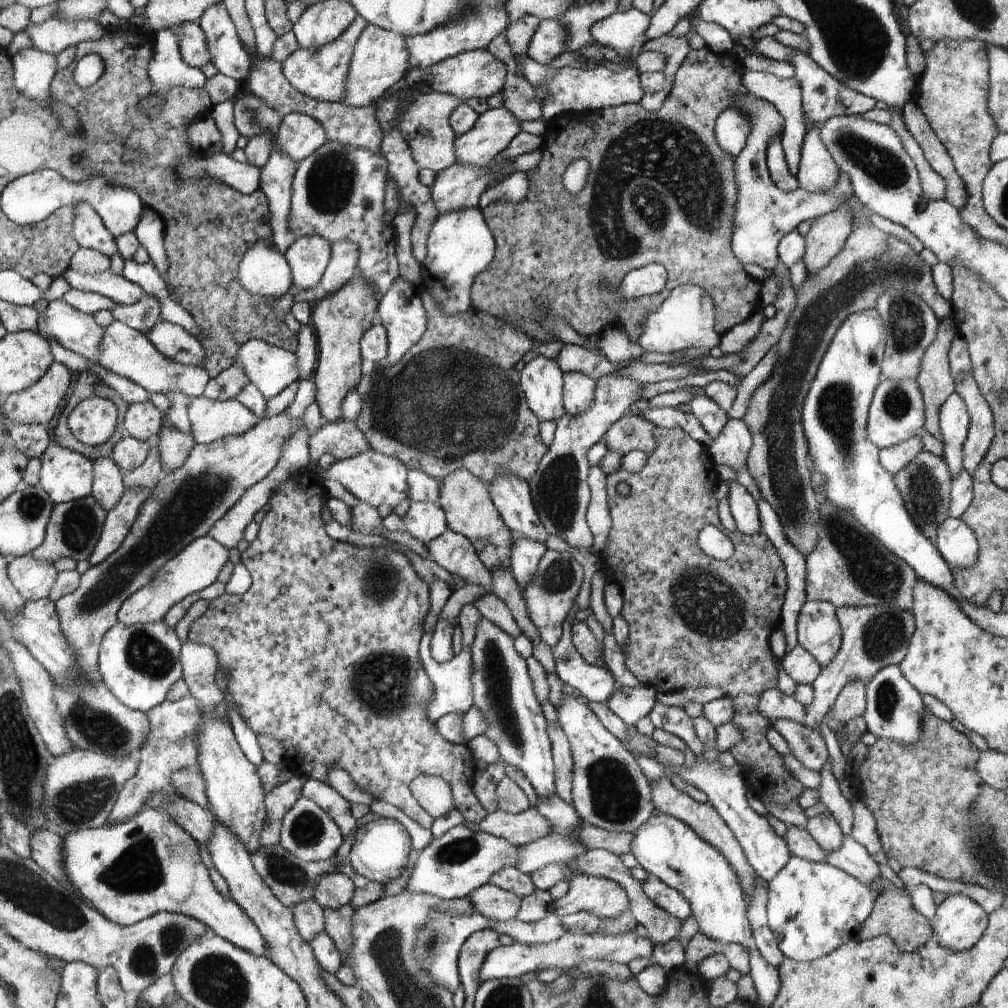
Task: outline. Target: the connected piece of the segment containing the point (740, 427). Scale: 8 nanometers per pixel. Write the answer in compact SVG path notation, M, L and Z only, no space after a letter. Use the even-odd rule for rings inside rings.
M728 419L720 436L708 449L716 465L726 465L732 472L738 472L747 468L752 441L752 434L743 420Z

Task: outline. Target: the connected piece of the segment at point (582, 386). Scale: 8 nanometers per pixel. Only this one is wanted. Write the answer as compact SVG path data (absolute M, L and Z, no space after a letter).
M566 372L563 374L563 406L565 413L570 416L584 414L594 404L594 390L596 381L580 372Z

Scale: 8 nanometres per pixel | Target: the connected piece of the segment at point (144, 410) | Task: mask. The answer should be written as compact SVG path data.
M148 401L129 405L123 425L130 437L151 442L162 429L162 422L163 414Z

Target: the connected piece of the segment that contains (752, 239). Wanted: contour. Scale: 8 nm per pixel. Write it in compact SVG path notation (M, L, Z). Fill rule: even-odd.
M746 93L736 96L732 106L738 108L742 114L748 114L750 120L750 134L746 138L746 146L734 160L734 178L738 186L738 200L736 210L732 216L734 234L732 234L732 250L736 258L751 273L763 270L774 272L778 266L779 256L777 248L780 240L790 234L799 224L811 221L836 208L847 206L848 198L854 195L852 184L848 176L840 172L836 186L826 192L810 194L804 188L786 192L774 184L767 167L766 148L774 138L781 138L784 119L773 104L767 100Z

